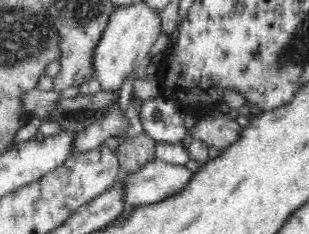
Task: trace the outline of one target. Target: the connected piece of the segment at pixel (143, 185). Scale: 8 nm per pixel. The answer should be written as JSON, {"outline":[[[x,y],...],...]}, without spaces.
{"outline":[[[152,160],[136,172],[125,174],[126,205],[152,205],[182,193],[194,177],[183,165]]]}

